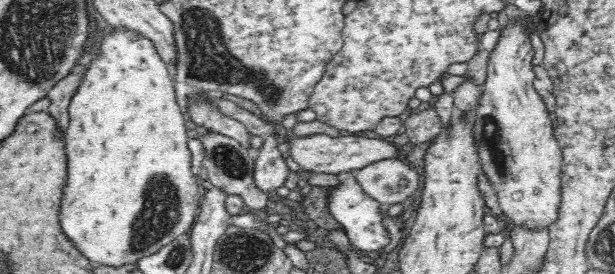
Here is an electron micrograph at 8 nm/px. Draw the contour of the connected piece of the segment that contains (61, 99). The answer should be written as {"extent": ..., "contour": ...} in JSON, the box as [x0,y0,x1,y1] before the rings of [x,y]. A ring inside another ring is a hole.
{"extent":[47,64,86,134],"contour":[[[84,64],[72,67],[72,70],[62,77],[62,80],[59,80],[47,94],[50,99],[47,113],[56,121],[56,127],[62,131],[62,134],[67,132],[70,123],[68,107],[71,98],[74,96],[86,69]]]}

